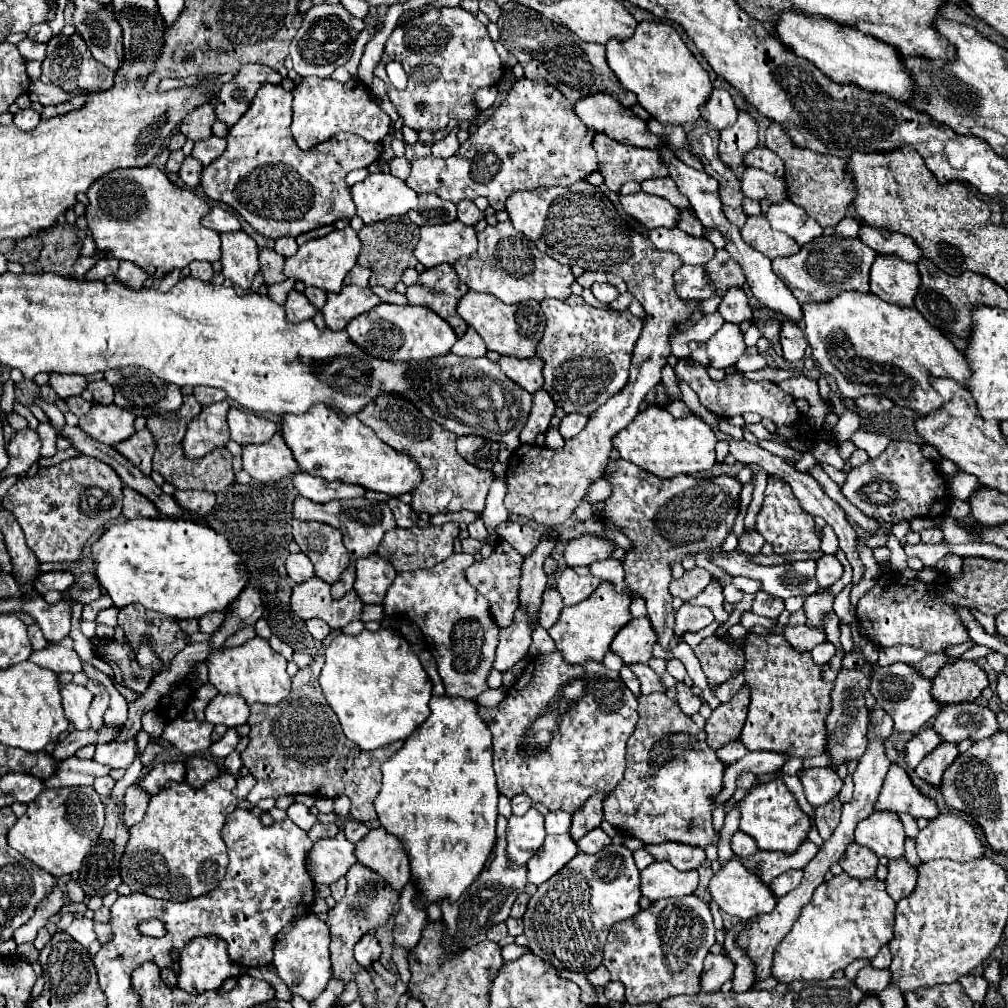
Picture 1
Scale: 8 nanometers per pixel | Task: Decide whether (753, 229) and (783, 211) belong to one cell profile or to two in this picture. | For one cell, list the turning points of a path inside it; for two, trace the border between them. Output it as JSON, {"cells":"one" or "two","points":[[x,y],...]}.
{"cells":"two","points":[[772,203],[770,208],[768,208],[768,212],[766,212],[766,220],[768,220],[770,226],[776,232],[783,232],[784,234]]}

